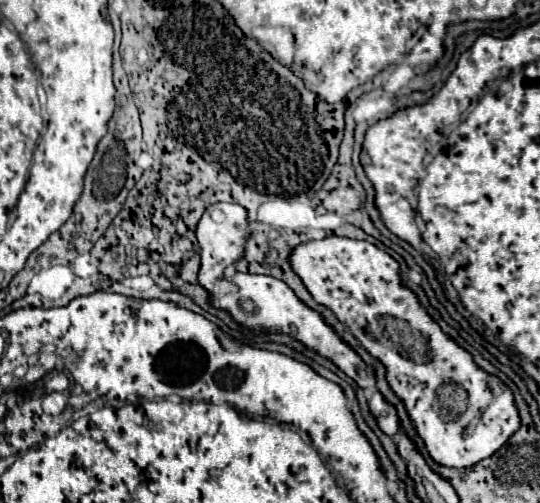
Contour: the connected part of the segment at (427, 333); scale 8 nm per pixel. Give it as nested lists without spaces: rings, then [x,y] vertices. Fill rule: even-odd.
[[[328,236],[298,244],[294,252],[290,252],[290,266],[306,284],[306,290],[314,300],[330,308],[360,346],[386,366],[386,380],[392,392],[404,402],[418,436],[424,440],[426,450],[436,464],[470,468],[480,460],[490,458],[520,428],[512,390],[496,376],[480,370],[472,356],[438,328],[438,324],[418,304],[418,298],[402,286],[398,262],[392,256],[364,240]],[[444,384],[452,384],[456,390],[444,390]]]

